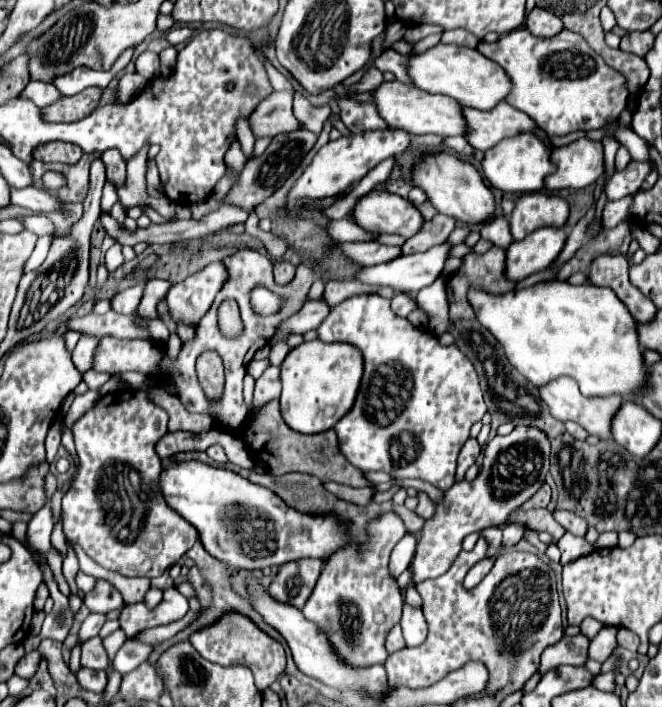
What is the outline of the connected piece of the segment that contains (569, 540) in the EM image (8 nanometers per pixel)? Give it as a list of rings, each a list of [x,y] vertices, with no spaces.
[[[565,532],[561,536],[561,540],[557,542],[557,546],[561,550],[561,564],[567,564],[567,562],[571,562],[571,560],[575,560],[579,556],[585,556],[585,554],[589,554],[593,550],[593,546],[589,542],[585,542],[579,536],[573,536],[571,532]]]

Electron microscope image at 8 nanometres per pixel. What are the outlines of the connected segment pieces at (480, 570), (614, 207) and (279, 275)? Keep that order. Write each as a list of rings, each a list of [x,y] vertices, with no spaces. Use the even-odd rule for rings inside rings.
[[[485,558],[485,560],[481,560],[481,562],[477,562],[469,572],[467,572],[467,576],[465,576],[465,588],[469,590],[469,588],[475,588],[475,584],[491,570],[491,566],[493,566],[493,558]]]
[[[633,194],[615,202],[607,202],[605,210],[603,210],[603,224],[605,228],[613,228],[623,220],[629,220],[629,210],[631,210],[631,202],[633,202]]]
[[[275,260],[273,262],[273,274],[277,284],[287,284],[295,276],[295,266],[287,260]]]

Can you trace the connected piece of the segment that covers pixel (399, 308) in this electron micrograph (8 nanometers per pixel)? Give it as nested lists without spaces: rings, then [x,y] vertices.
[[[399,292],[399,294],[391,300],[391,308],[393,308],[393,312],[399,314],[399,316],[409,316],[409,314],[417,308],[417,302],[415,302],[411,296]]]

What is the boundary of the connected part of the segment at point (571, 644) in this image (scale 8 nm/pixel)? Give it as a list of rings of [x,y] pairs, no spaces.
[[[583,634],[563,636],[557,644],[549,646],[541,654],[539,676],[547,674],[547,670],[553,670],[555,666],[561,666],[561,664],[583,666],[587,662],[587,646],[589,646],[589,638],[585,638]]]

